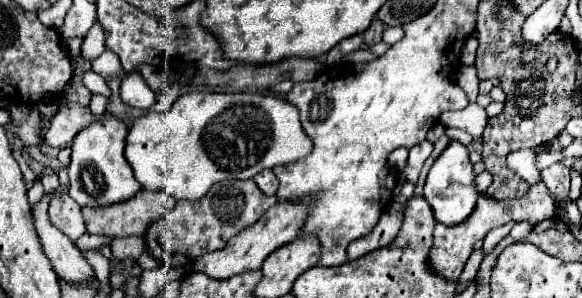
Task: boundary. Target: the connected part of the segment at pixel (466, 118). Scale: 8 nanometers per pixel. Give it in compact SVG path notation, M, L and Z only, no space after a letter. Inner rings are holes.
M470 103L466 109L462 111L448 111L440 115L440 123L444 127L456 127L462 129L466 133L470 133L474 139L482 137L482 131L488 123L488 115L486 109L482 109L478 103Z

